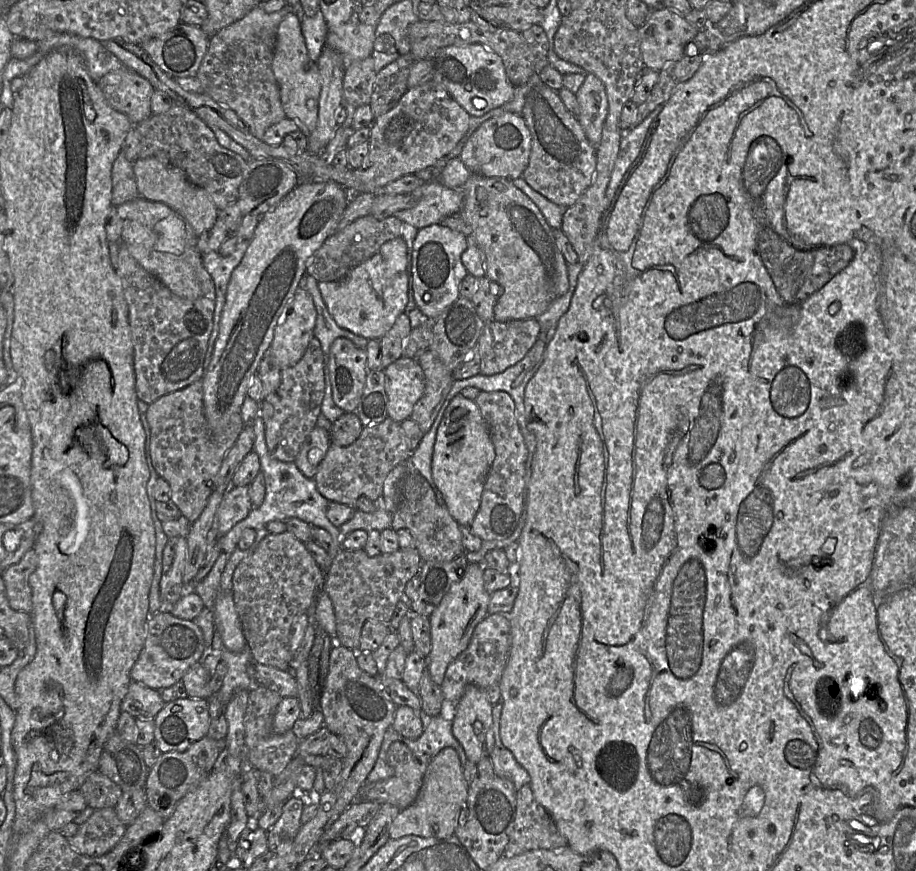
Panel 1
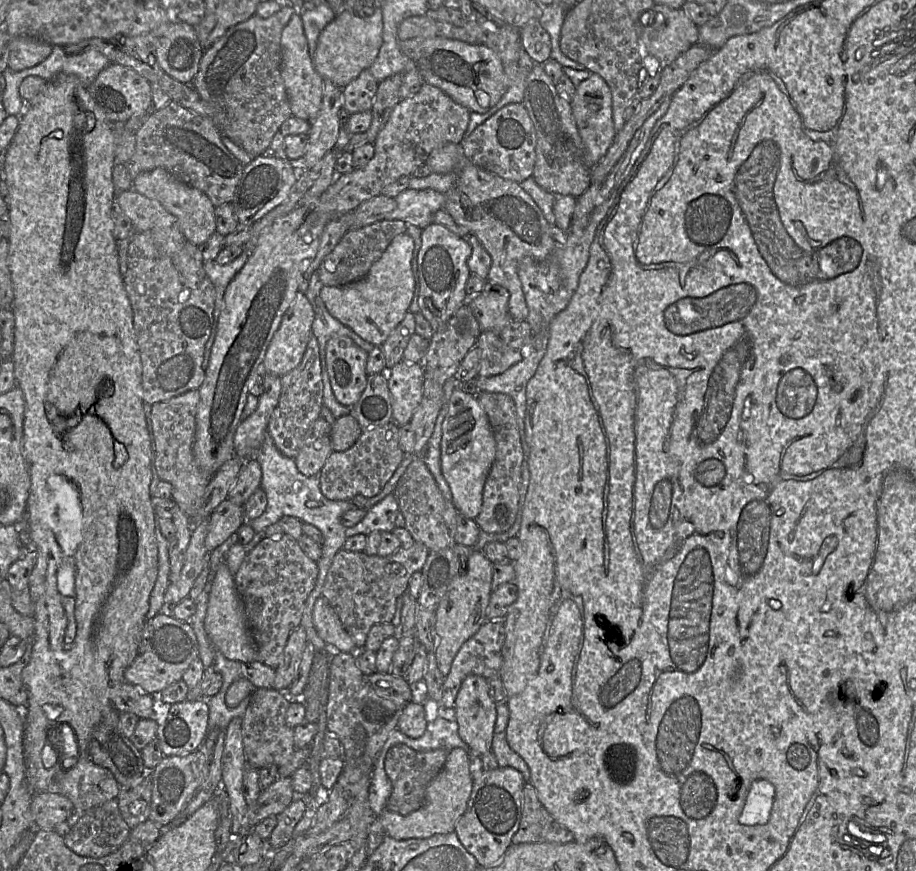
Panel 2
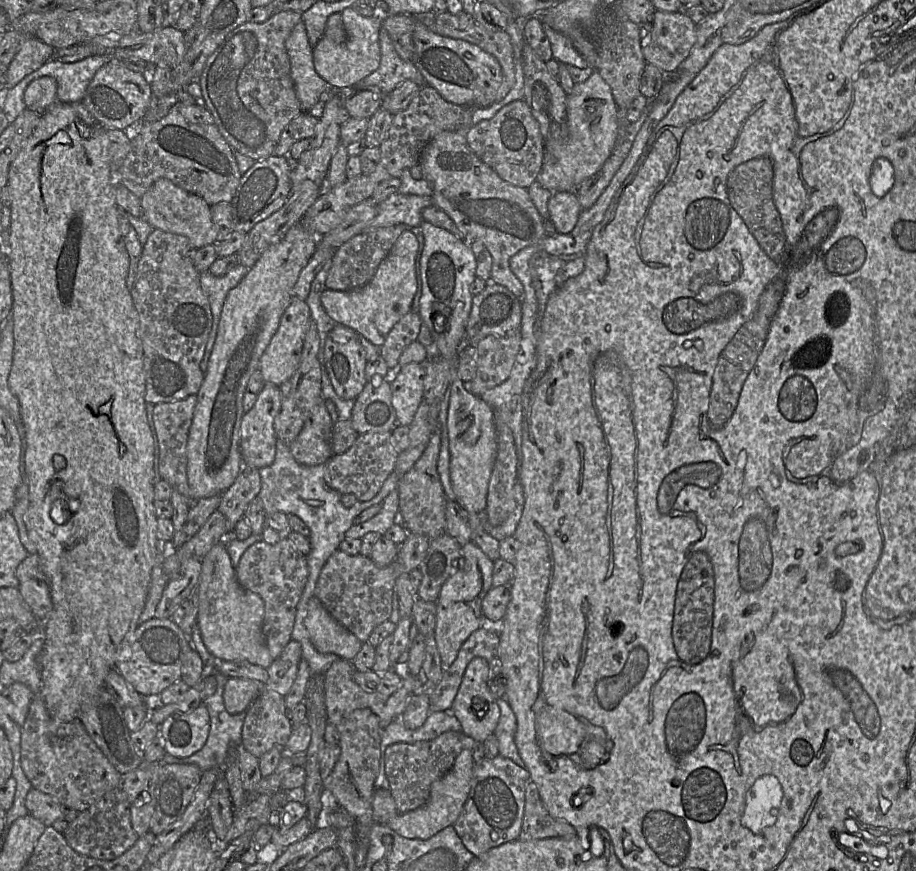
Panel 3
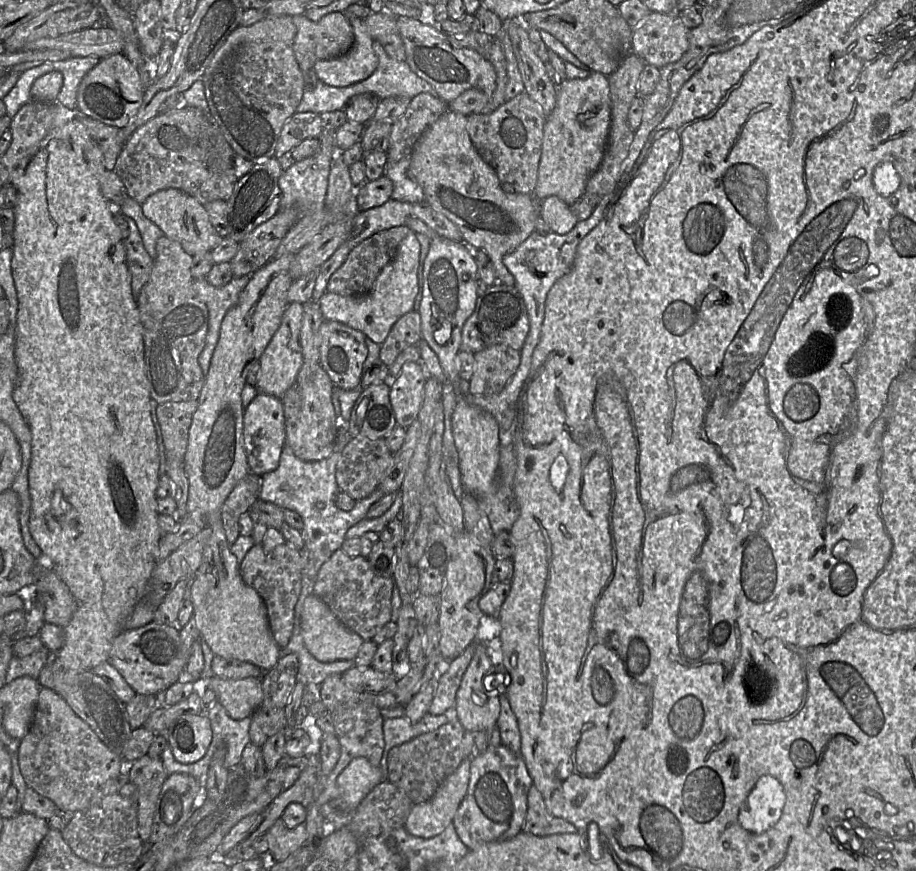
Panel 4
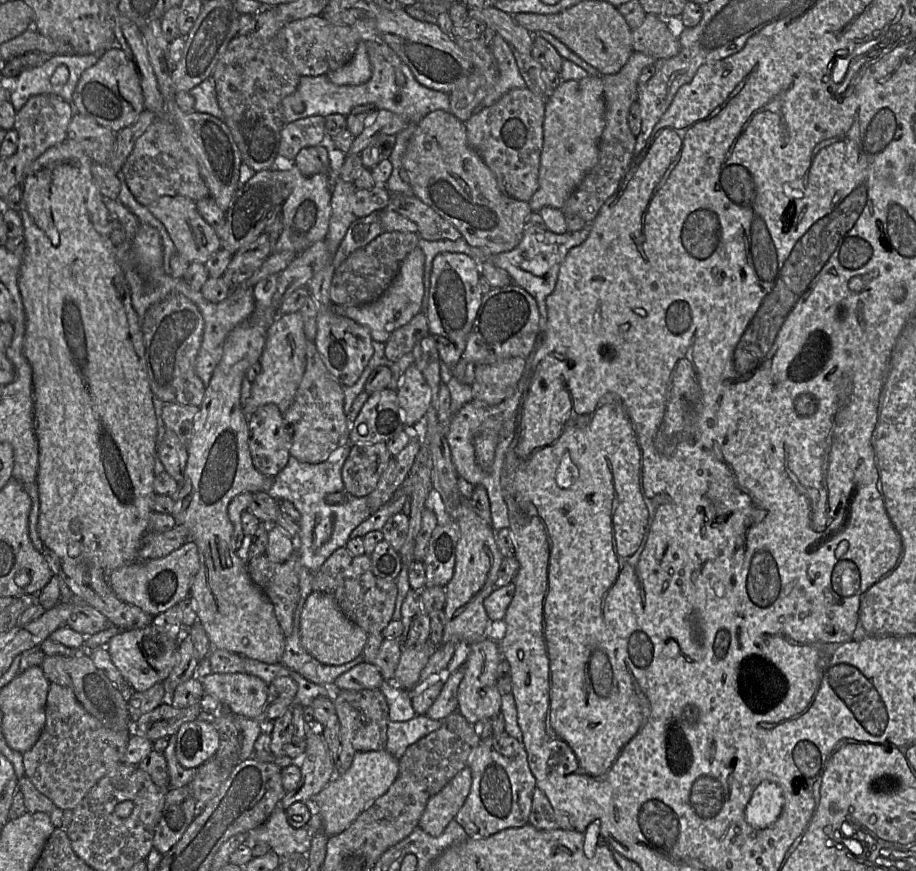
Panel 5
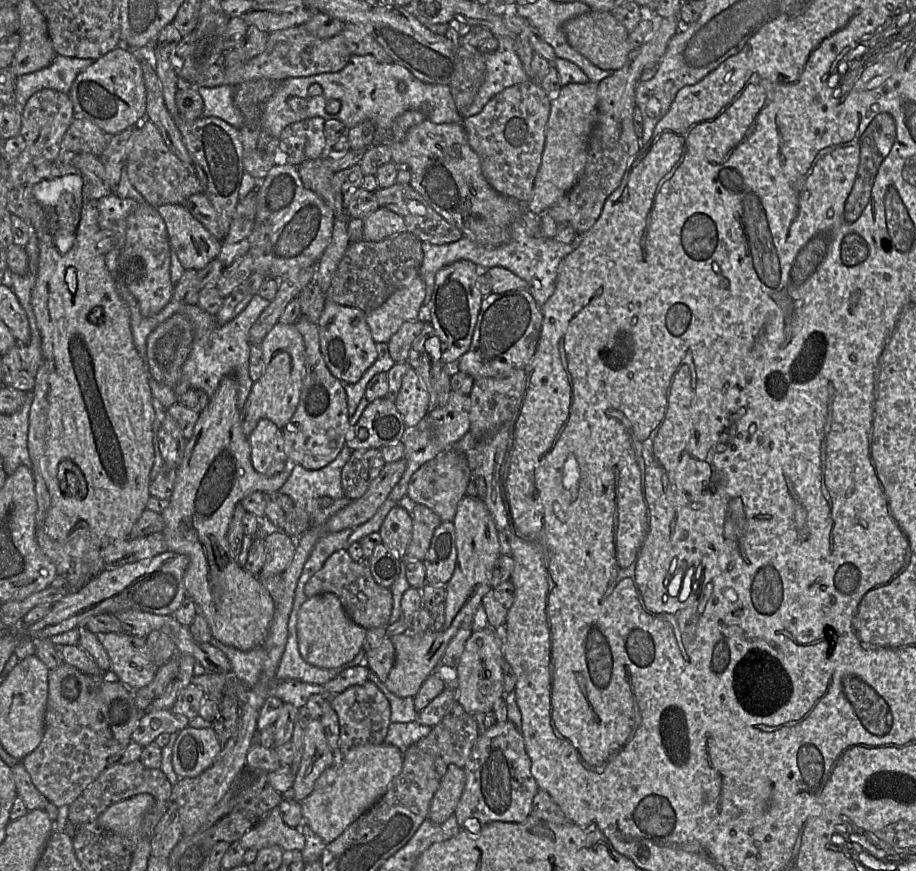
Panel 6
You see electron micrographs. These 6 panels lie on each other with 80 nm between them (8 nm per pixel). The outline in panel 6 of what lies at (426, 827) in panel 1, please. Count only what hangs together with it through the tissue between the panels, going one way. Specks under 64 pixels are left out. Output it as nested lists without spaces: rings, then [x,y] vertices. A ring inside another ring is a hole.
[[[450,765],[441,778],[440,786],[430,804],[428,819],[435,824],[444,823],[455,813],[466,783],[464,769]]]

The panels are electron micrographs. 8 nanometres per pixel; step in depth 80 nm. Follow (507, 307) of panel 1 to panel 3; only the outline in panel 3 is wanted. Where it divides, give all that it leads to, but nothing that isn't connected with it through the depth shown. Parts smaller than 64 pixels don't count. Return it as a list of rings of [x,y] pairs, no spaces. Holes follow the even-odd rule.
[[[464,107],[463,123],[456,130],[444,131],[436,135],[422,151],[418,165],[420,165],[423,179],[427,180],[433,189],[433,205],[445,211],[454,221],[458,229],[468,241],[479,240],[492,257],[490,281],[509,289],[523,304],[524,288],[520,280],[510,268],[510,258],[520,250],[537,244],[547,237],[544,221],[526,188],[514,186],[503,179],[471,150],[466,135],[471,125],[472,109]]]

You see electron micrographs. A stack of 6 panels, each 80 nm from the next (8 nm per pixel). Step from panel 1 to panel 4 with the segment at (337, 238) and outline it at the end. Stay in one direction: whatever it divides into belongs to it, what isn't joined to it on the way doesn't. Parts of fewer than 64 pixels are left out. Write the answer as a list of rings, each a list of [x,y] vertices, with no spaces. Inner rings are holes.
[[[396,226],[377,232],[363,240],[348,254],[345,262],[333,273],[327,284],[327,291],[341,296],[358,296],[368,293],[383,268],[397,252],[401,241],[413,232],[408,226]]]

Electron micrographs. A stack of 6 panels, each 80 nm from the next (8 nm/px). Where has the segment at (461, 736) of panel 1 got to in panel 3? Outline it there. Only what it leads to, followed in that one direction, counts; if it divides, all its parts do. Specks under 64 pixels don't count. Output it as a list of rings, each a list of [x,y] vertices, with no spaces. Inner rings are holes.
[[[482,657],[473,658],[466,667],[451,706],[455,717],[461,724],[462,733],[476,742],[484,742],[490,735],[494,734],[500,717],[497,699],[490,693],[486,683],[489,670],[490,664],[487,660]]]

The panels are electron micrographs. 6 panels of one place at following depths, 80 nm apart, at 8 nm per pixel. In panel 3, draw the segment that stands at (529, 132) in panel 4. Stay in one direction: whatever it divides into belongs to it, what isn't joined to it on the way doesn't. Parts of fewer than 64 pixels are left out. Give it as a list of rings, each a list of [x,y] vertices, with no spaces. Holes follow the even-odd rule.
[[[524,99],[505,105],[491,119],[473,125],[466,138],[478,158],[504,181],[526,189],[536,181],[543,164],[544,139],[539,123]]]

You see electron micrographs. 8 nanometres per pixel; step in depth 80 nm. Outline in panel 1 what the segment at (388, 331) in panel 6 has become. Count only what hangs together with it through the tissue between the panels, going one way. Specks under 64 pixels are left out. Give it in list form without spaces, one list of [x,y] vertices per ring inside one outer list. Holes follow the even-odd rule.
[[[402,237],[385,242],[378,252],[338,281],[319,281],[321,297],[336,323],[368,340],[380,338],[394,325],[408,302],[407,244]]]

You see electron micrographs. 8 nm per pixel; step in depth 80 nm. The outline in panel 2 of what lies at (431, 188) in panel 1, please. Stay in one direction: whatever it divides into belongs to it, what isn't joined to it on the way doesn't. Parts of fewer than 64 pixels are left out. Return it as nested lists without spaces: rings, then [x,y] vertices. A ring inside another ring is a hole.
[[[406,189],[395,197],[396,208],[385,220],[402,220],[424,229],[433,223],[436,211],[444,209],[445,194],[433,189]]]

